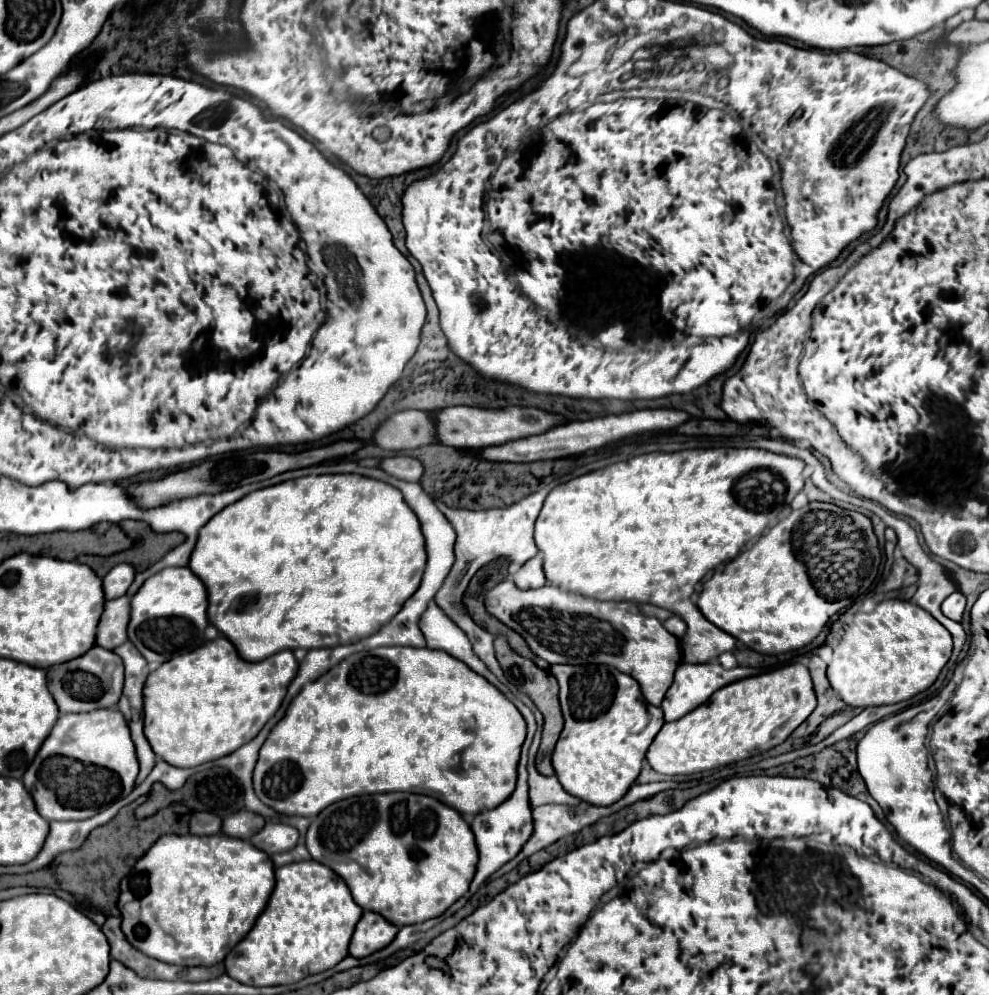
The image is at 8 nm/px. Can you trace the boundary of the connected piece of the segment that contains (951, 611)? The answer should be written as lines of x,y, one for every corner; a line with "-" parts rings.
955,591
953,595
949,595
943,603
941,603
941,611
945,617
953,619
953,621
961,621
961,615
965,611
965,597
963,593

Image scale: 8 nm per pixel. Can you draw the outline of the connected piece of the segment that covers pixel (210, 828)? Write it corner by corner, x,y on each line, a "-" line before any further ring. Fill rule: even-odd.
193,813
189,821
191,835
217,835
221,833
221,819
213,813

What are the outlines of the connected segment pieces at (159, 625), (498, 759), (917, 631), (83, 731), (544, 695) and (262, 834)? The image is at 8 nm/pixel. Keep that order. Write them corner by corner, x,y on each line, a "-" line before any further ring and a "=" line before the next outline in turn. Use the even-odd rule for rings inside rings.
169,567
155,573
131,599
127,637
149,665
161,665
181,653
189,653
201,647
205,643
205,627
207,591
189,567
=
377,647
361,653
353,653
335,667
331,667
325,675
315,681
303,685
299,695
289,703
285,717
271,729
269,737
265,739
257,765
253,769
253,789
255,795
273,811
281,815
301,815
301,817
315,817
331,803
337,803
347,797
357,795
371,795
371,793
391,793
391,791
409,791
409,793
425,793
443,801
445,805
457,809
459,813
483,813
495,809
509,797
515,789
517,781
517,761
521,753
521,745
525,741
525,719
517,711
517,707
491,683
487,683
481,675
473,673
467,665
461,665
449,653
433,651
433,649
413,649
413,647
=
887,599
873,613
855,617
827,669
831,687
851,707
891,705
925,691
951,657
949,631
911,601
=
117,709
61,715
35,761
23,775
25,789
33,795
39,815
47,821
89,819
135,787
139,763
125,717
=
495,637
495,655
497,655
497,661
505,673
505,677
525,695
531,697
531,701
535,703
535,707
543,713
543,719
545,719
545,725
543,725
543,737
541,737
541,745
539,745
539,751
537,751
537,759
535,759
535,765
537,765
537,771
541,775
553,775
553,765
551,765
551,753
555,749
555,743
561,735
561,729
563,729
563,715
561,715
561,707
559,707
559,699
557,699
557,693
559,693
559,687
557,687
557,679
539,669
533,661
517,655
509,643
505,641
505,637
=
267,823
257,835
249,839
249,843
265,851
267,855
273,855
273,853
291,851
297,845
297,839
299,839
299,833
295,827
281,825
281,823

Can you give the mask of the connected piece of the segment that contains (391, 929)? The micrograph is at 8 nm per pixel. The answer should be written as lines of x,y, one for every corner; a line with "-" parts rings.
365,911
355,927
355,933
349,945
349,955
363,959
375,951
381,951
395,939
397,931
399,927
385,921
381,915

